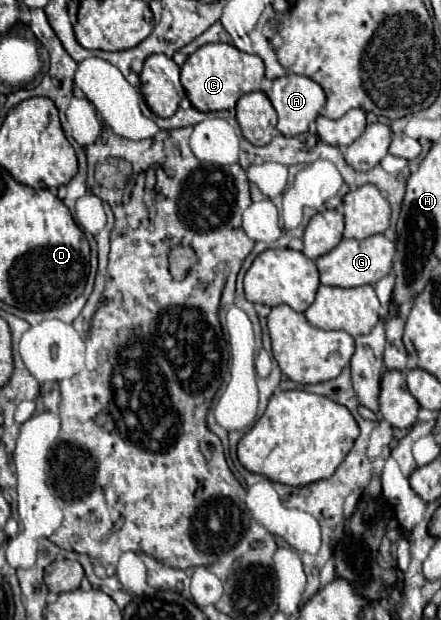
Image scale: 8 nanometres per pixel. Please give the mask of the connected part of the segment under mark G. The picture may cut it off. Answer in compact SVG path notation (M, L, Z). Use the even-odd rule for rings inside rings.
M376 234L364 240L348 240L344 238L334 250L326 252L316 260L320 282L328 286L342 286L342 288L354 288L364 284L376 284L380 278L384 278L392 268L396 246L392 240L388 240L384 234Z

